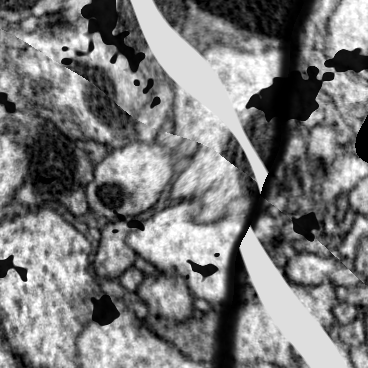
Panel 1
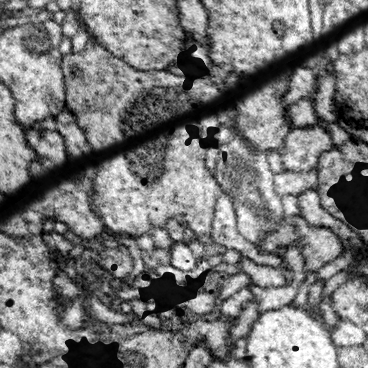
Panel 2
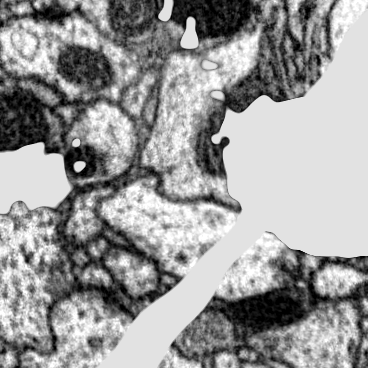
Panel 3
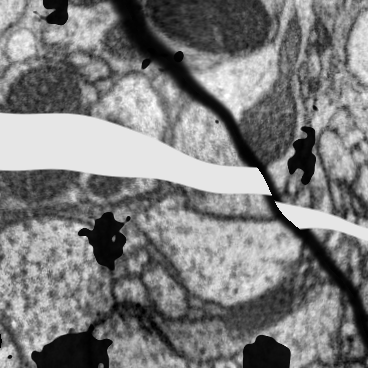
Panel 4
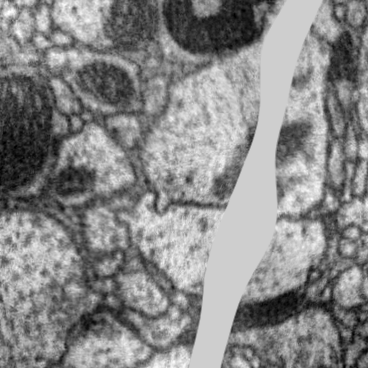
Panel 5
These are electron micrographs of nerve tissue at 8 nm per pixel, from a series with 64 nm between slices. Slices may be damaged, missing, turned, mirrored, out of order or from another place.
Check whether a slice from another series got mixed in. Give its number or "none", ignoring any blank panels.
2

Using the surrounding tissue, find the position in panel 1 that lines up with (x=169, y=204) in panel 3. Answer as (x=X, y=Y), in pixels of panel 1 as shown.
(x=193, y=229)

